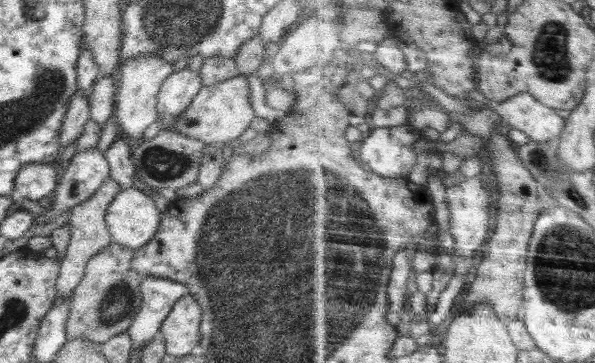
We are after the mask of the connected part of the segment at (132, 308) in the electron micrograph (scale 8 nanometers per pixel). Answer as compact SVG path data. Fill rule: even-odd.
M113 241L89 259L81 281L68 300L70 308L66 321L67 340L83 338L101 345L113 335L127 331L142 300L141 275L131 265L133 254L132 249Z

